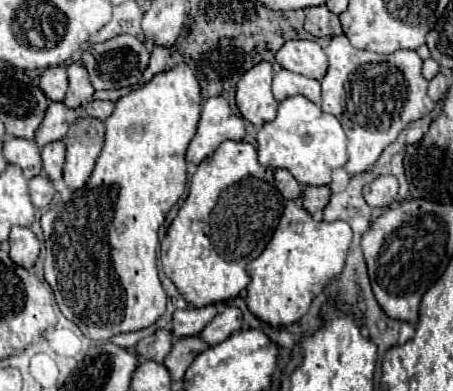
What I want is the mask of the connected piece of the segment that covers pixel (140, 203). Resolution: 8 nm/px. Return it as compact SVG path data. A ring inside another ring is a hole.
M181 63L175 69L167 71L167 73L159 73L157 77L153 77L147 85L139 87L137 91L121 97L115 103L115 111L105 119L105 147L97 159L97 165L87 181L87 185L79 191L75 191L71 195L69 201L59 201L57 205L53 205L49 211L43 213L41 217L41 227L45 233L45 247L47 247L47 255L45 255L45 281L51 285L51 289L55 291L55 299L57 305L61 309L61 313L71 319L85 337L93 339L93 341L107 341L119 333L129 333L129 331L139 331L145 329L149 325L153 325L165 311L165 303L167 303L167 295L165 289L159 281L159 269L157 269L157 245L159 245L159 229L165 223L165 217L169 215L169 211L173 209L173 205L179 201L179 197L185 191L185 183L187 183L187 167L185 167L185 151L189 141L195 135L197 129L197 121L199 121L199 113L201 113L201 93L199 93L199 85L197 79L193 75L193 71Z

